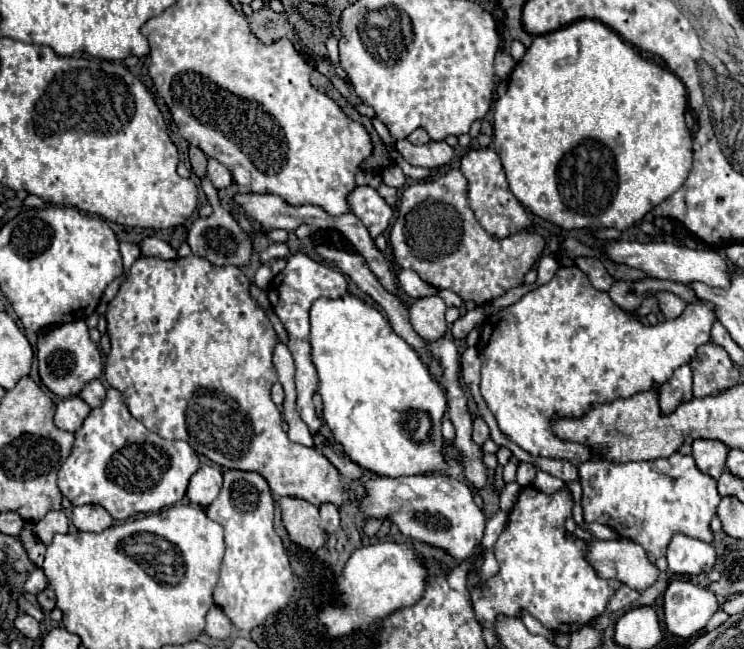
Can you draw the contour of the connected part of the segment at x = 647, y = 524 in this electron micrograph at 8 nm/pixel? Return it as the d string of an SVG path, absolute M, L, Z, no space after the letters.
M676 452L670 458L656 458L648 462L626 462L626 464L602 462L600 458L600 460L590 460L580 464L578 470L580 470L582 488L584 488L584 496L582 496L584 520L606 524L614 528L620 534L620 538L642 544L650 560L664 556L670 538L678 532L696 540L712 542L710 522L716 516L716 508L722 496L718 494L718 488L716 488L718 482L708 474L702 474L692 456L682 456L680 452Z

